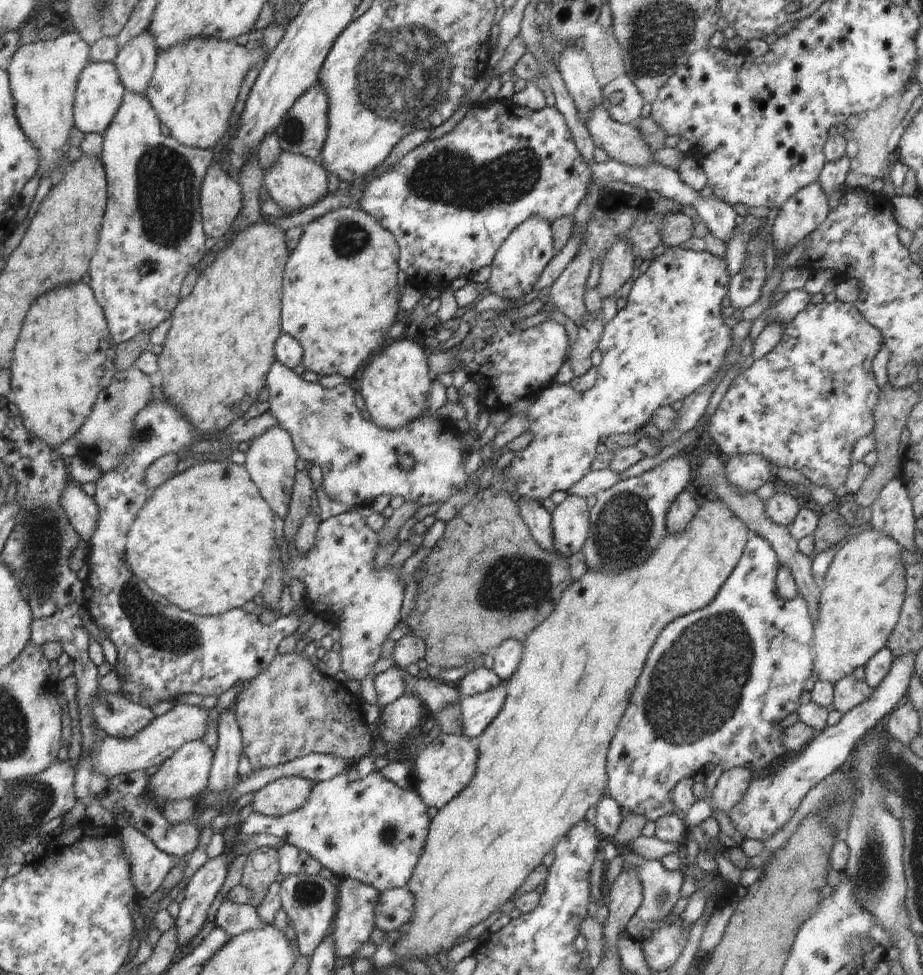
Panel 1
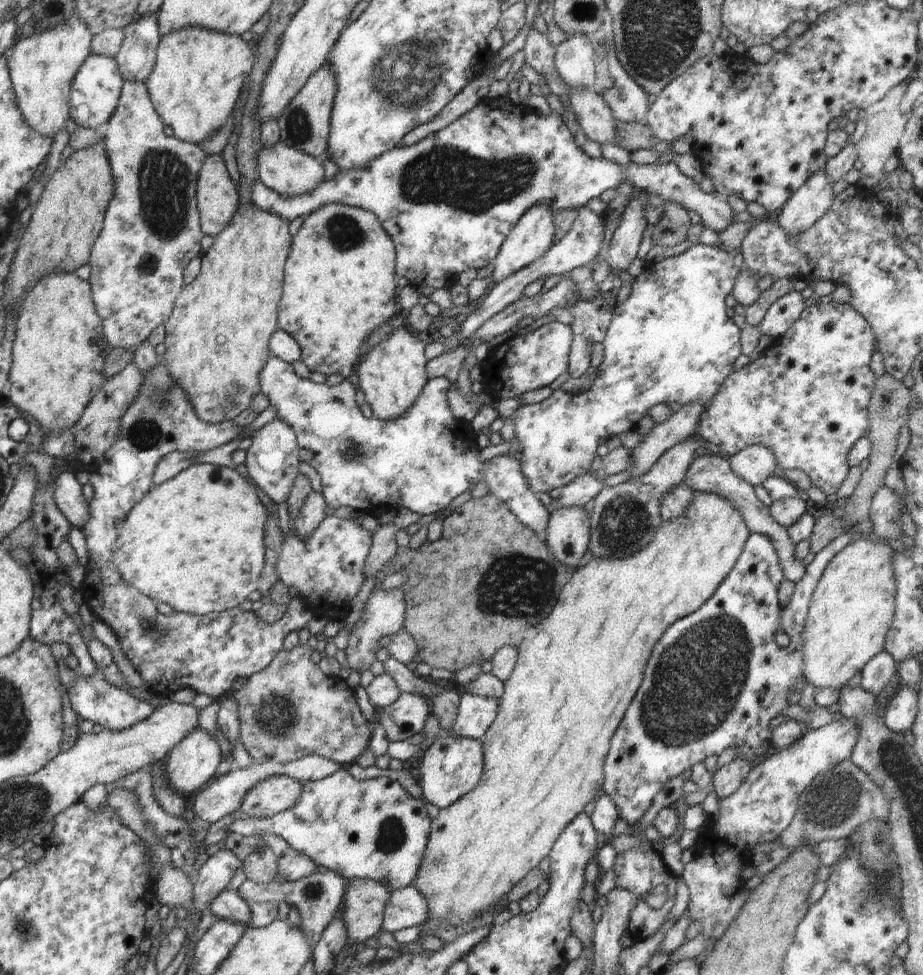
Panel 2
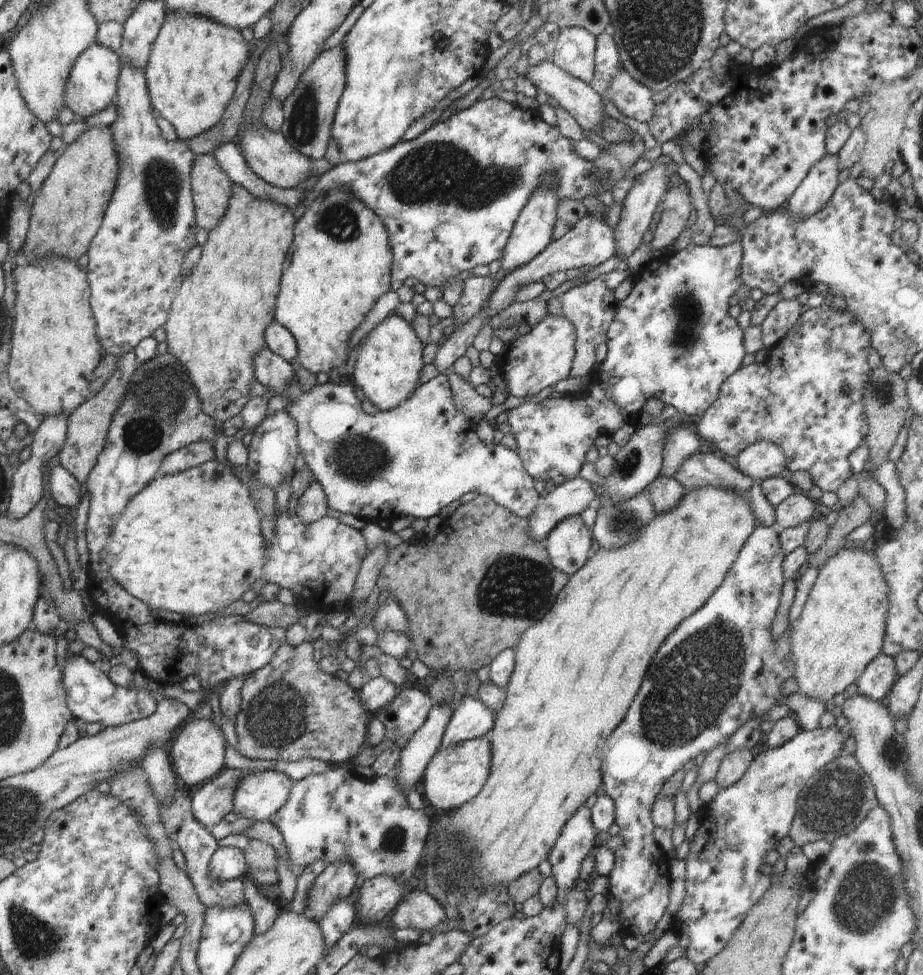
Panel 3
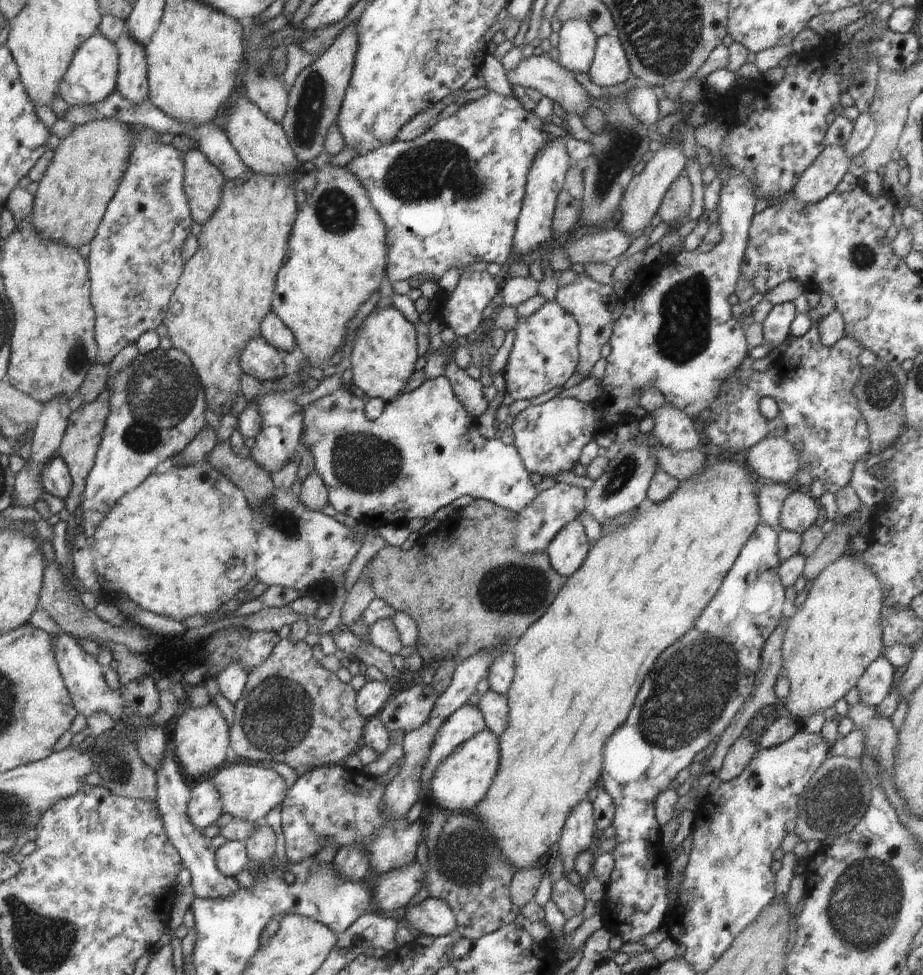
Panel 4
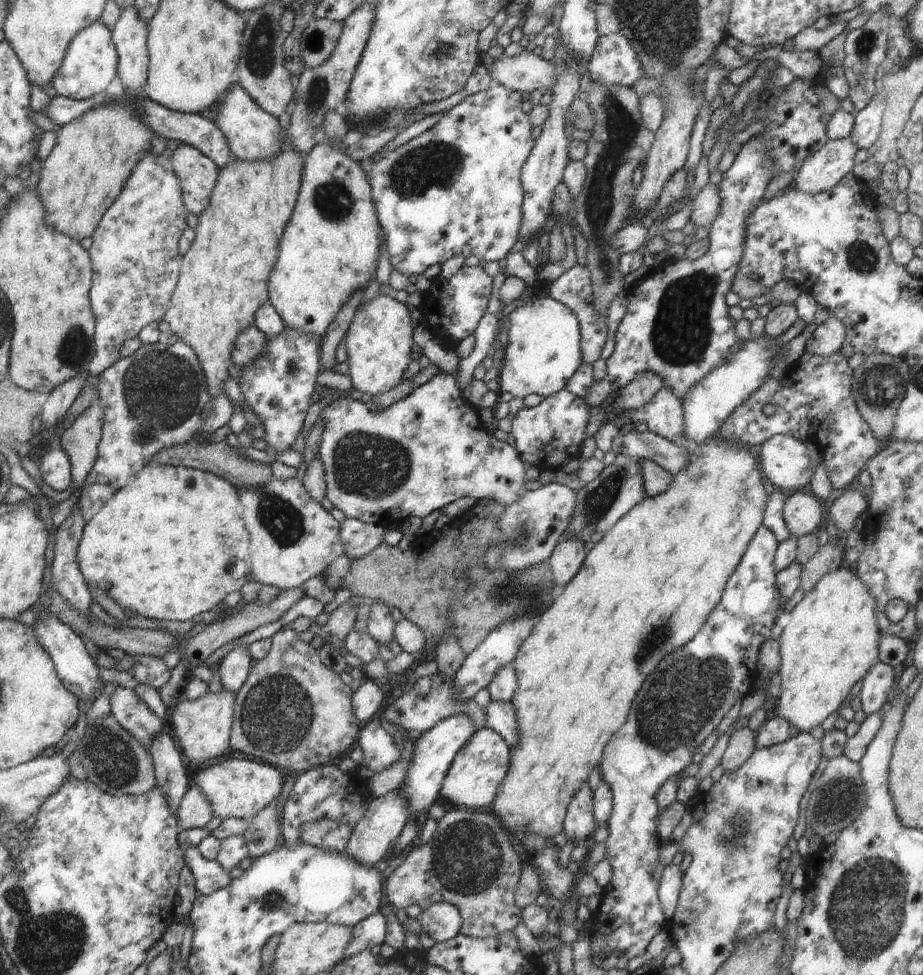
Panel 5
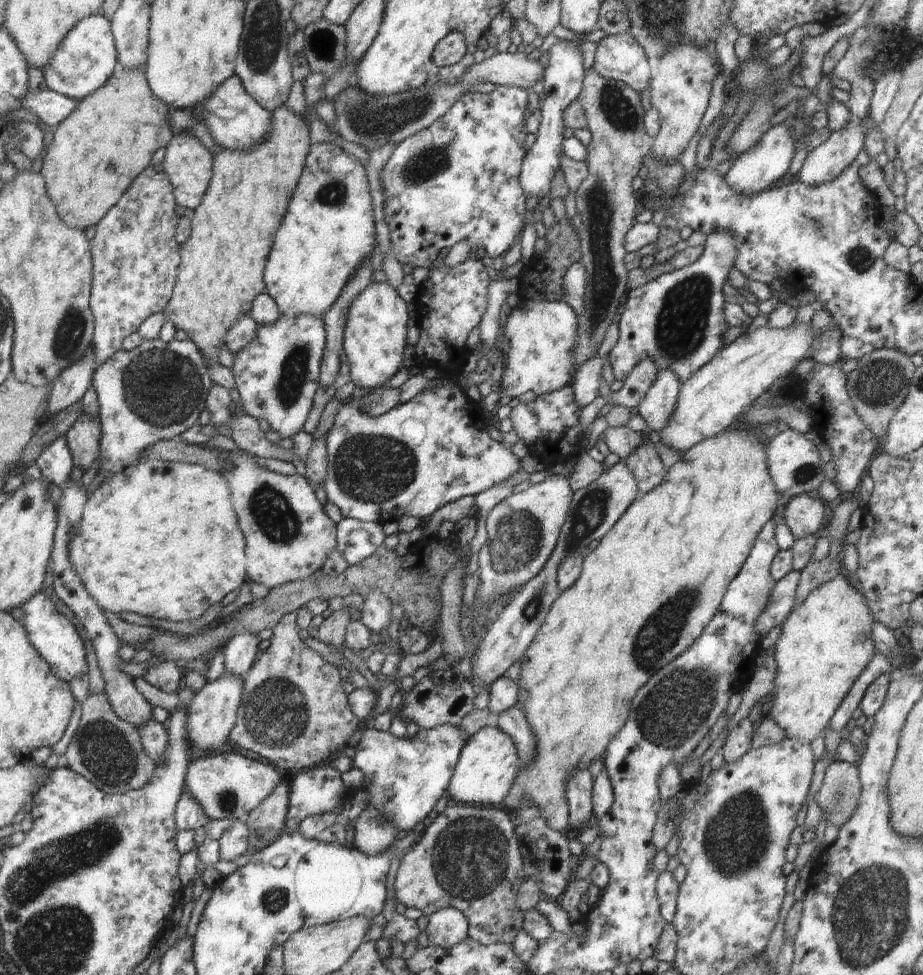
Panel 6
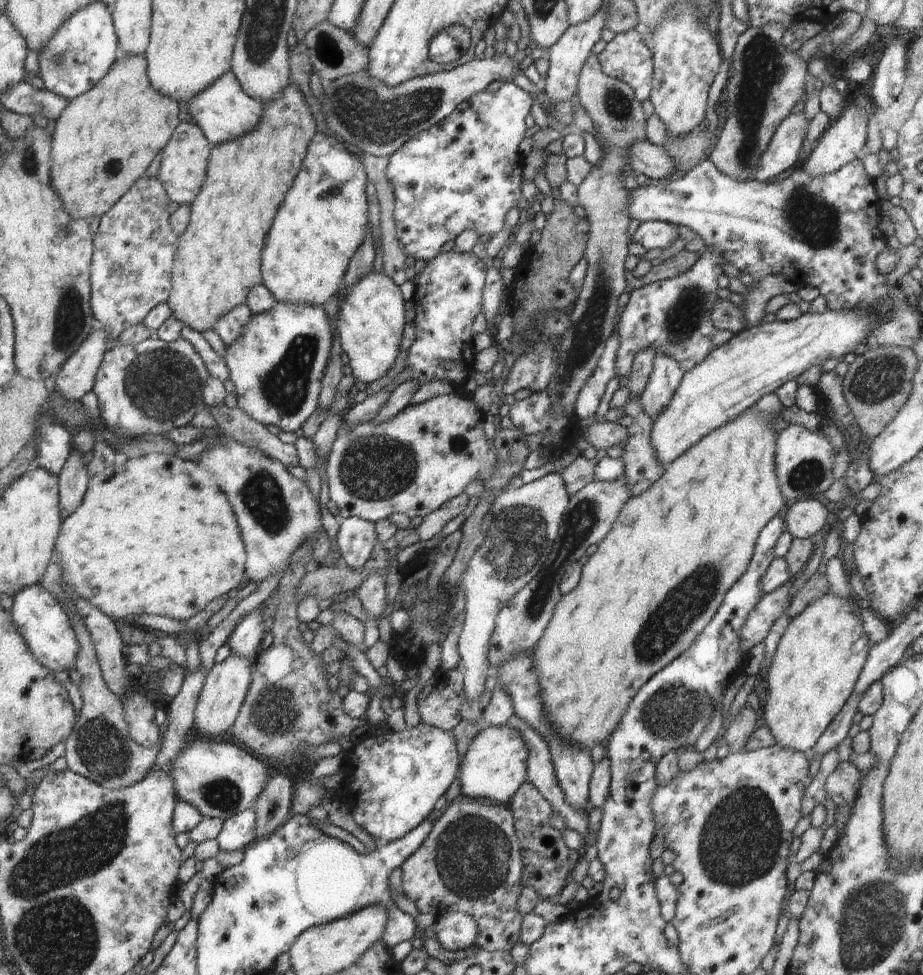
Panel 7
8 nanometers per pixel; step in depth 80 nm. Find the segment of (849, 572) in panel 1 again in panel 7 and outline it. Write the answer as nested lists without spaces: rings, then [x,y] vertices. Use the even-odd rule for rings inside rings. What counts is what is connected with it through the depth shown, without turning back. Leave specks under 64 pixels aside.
[[[828,590],[822,596],[815,598],[798,616],[789,619],[765,680],[768,700],[764,706],[761,723],[768,725],[769,731],[777,740],[776,745],[808,754],[818,742],[824,729],[828,728],[847,702],[872,646],[855,611],[857,606],[862,605],[863,603],[857,599],[840,597]]]

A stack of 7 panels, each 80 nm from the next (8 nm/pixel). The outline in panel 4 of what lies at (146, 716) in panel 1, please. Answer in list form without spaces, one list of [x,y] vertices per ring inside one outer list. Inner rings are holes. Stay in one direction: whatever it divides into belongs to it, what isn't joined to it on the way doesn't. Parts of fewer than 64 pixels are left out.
[[[63,632],[57,636],[50,635],[50,638],[52,638],[52,646],[54,646],[55,662],[58,664],[70,699],[78,713],[85,716],[86,719],[98,712],[106,712],[114,721],[122,720],[122,716],[126,718],[126,712],[130,712],[130,716],[138,714],[138,712],[140,712],[140,716],[154,716],[158,712],[158,708],[160,708],[159,692],[150,680],[148,680],[148,684],[134,681],[122,685],[121,688],[109,688],[105,680],[105,668],[84,651],[76,637]]]

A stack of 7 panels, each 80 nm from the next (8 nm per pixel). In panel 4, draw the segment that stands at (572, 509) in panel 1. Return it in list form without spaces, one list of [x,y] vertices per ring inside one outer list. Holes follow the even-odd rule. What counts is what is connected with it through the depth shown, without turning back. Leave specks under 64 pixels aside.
[[[572,520],[566,524],[554,540],[548,544],[545,554],[554,568],[554,572],[562,578],[570,578],[580,570],[588,552],[589,539],[580,520]]]

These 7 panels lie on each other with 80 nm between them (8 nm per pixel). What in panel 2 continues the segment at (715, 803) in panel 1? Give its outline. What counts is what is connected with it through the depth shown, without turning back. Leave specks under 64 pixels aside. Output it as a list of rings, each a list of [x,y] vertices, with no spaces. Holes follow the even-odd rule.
[[[740,756],[734,758],[730,764],[722,766],[722,768],[712,774],[712,785],[718,799],[728,798],[732,792],[736,792],[742,786],[742,782],[748,777],[752,768],[753,764],[750,763],[750,760]]]

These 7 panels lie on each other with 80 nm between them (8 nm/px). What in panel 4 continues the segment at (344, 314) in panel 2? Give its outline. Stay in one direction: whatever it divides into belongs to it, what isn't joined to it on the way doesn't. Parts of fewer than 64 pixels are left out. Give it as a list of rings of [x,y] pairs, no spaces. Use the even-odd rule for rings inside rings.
[[[325,162],[316,167],[317,184],[296,212],[284,264],[276,274],[276,287],[271,299],[272,312],[292,332],[296,345],[304,360],[312,368],[324,368],[342,346],[348,330],[348,322],[354,318],[358,308],[380,288],[386,271],[386,228],[372,207],[364,184],[345,166]]]

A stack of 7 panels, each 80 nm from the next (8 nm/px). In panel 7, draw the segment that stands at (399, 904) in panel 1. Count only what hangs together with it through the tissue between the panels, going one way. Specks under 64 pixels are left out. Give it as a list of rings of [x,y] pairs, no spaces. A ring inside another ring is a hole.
[[[456,911],[439,916],[433,922],[432,932],[444,950],[465,950],[475,944],[478,929],[475,920]]]

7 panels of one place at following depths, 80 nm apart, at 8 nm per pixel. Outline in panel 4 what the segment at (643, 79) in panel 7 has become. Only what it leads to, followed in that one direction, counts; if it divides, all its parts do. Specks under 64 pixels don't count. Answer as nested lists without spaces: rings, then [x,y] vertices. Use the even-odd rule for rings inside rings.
[[[615,33],[602,36],[597,40],[588,76],[592,83],[600,88],[610,88],[633,76],[632,68],[628,64],[628,56]]]

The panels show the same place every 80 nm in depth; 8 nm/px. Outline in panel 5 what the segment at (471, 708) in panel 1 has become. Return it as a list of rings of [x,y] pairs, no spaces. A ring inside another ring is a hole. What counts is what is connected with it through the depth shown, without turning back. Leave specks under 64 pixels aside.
[[[457,713],[438,722],[431,730],[417,738],[410,766],[404,782],[400,785],[401,791],[407,796],[409,802],[409,816],[416,815],[422,819],[431,806],[440,801],[441,785],[444,776],[447,776],[448,768],[451,767],[452,760],[476,732],[476,726],[470,716],[466,713]]]

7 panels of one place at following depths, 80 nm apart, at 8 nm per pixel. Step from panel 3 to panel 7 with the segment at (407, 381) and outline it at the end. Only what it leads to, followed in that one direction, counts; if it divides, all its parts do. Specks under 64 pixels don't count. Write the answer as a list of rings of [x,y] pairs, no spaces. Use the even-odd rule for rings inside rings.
[[[373,272],[361,277],[339,302],[337,332],[341,350],[346,352],[351,375],[357,382],[372,384],[385,376],[398,358],[400,341],[404,332],[404,303],[399,286],[382,273]]]

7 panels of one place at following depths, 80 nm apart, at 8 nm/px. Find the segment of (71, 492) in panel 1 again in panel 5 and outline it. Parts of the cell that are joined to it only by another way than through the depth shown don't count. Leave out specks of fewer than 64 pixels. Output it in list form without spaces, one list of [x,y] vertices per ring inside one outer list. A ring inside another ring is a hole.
[[[57,442],[48,446],[48,452],[40,458],[43,482],[56,492],[64,492],[72,482],[71,463]]]

